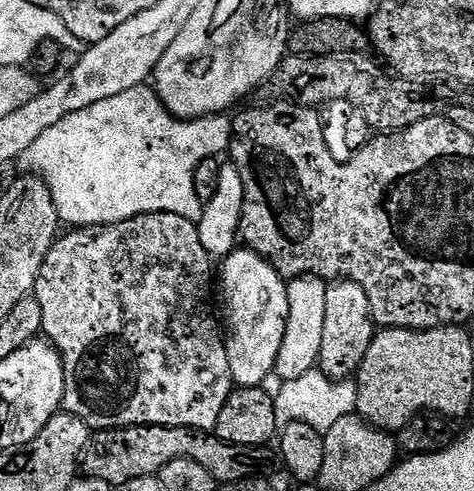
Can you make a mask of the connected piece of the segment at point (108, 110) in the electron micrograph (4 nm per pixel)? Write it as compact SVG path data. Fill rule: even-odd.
M144 83L114 97L95 102L93 106L88 106L85 110L78 110L75 114L69 114L62 121L56 123L55 126L51 126L49 130L44 130L43 134L40 134L39 138L36 139L35 144L28 150L28 171L36 174L44 182L46 190L49 191L49 197L53 200L53 210L57 214L58 221L64 222L66 220L69 226L80 226L82 229L89 230L94 226L118 224L148 212L173 212L177 216L184 216L186 220L193 222L200 217L203 211L203 200L197 197L197 192L193 189L193 171L204 160L209 160L212 156L219 155L220 152L222 155L228 149L232 137L233 122L228 115L202 116L196 120L180 119L166 108L164 102L161 101L161 97L157 94L156 87Z

